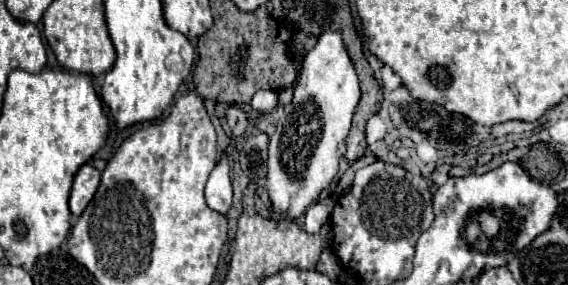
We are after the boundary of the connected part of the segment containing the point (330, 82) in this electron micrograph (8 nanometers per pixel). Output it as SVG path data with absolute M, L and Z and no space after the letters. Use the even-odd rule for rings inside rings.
M326 30L306 54L294 98L286 106L286 122L270 136L266 188L276 212L298 218L332 184L338 172L338 146L346 140L360 100L358 76L342 42L342 34Z

